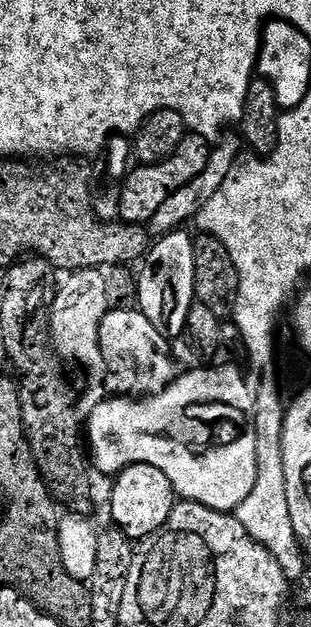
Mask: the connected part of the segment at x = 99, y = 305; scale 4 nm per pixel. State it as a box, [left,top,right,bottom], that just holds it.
[48,269,110,390]

